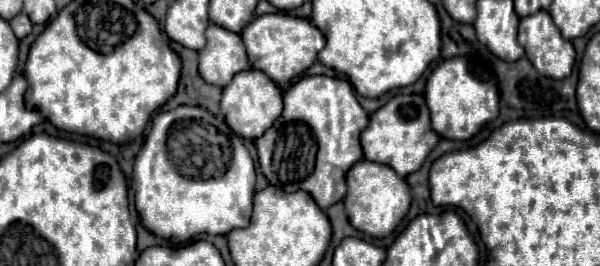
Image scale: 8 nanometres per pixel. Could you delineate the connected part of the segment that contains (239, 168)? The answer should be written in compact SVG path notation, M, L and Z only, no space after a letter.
M178 106L156 114L146 142L134 160L136 210L140 214L140 222L152 234L176 242L176 246L190 242L198 234L226 236L234 228L246 228L252 214L254 184L254 162L242 144L242 138L230 132L222 114L214 116L200 106Z

